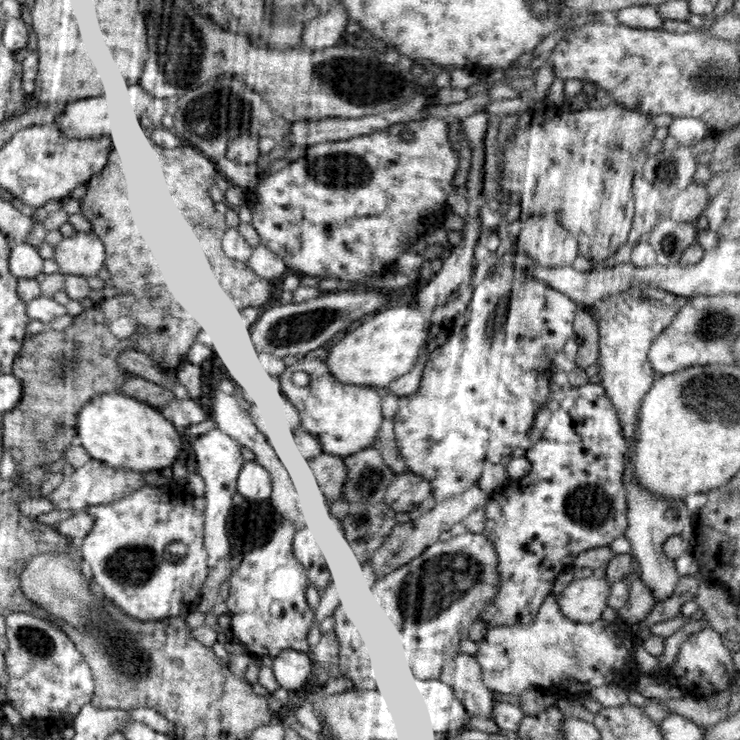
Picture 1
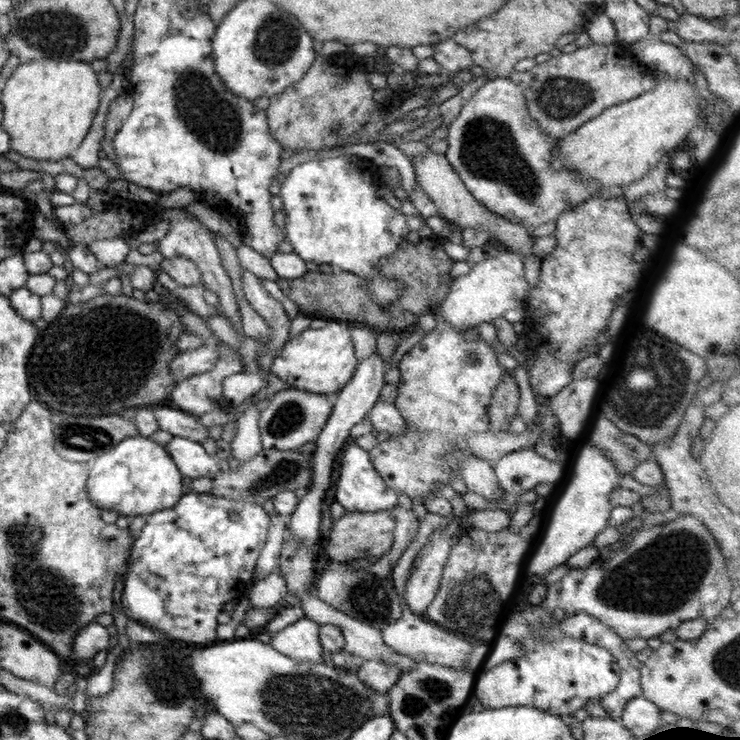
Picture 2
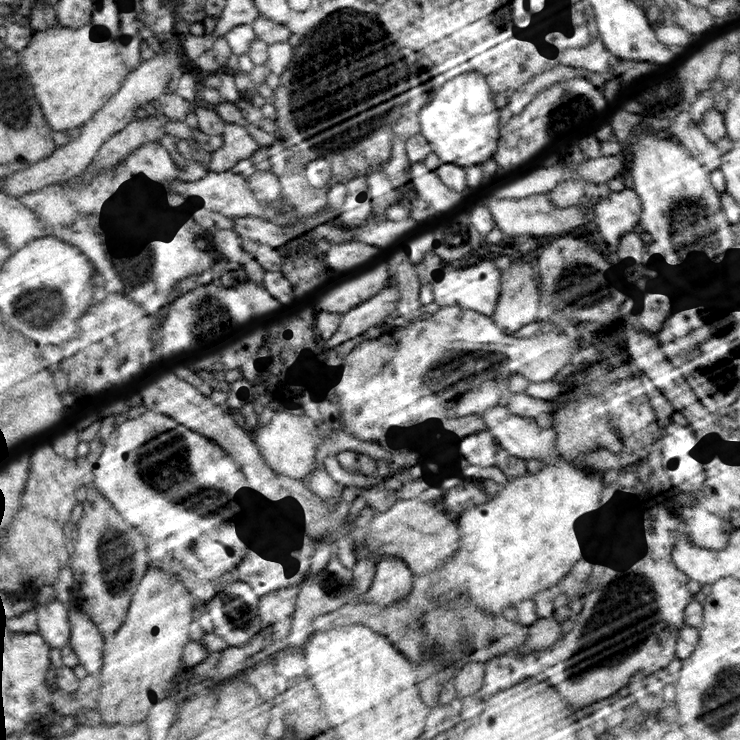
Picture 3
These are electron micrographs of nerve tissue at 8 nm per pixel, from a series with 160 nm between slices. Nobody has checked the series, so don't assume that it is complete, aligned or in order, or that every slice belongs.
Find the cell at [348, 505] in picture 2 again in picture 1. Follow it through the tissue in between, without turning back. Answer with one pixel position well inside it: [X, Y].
[347, 417]

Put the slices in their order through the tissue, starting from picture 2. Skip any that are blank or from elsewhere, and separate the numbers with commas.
2, 3, 1

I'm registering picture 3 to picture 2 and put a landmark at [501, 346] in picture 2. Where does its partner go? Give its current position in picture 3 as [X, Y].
[354, 444]

